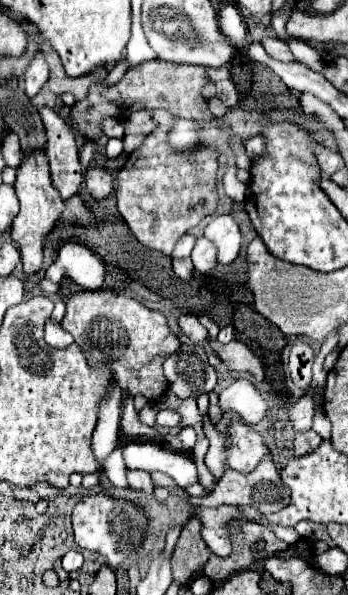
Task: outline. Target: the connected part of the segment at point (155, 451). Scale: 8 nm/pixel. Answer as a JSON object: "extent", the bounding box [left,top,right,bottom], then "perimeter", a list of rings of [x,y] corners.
{"extent":[123,442,199,490],"perimeter":[[[131,442],[123,448],[123,458],[131,470],[169,474],[183,490],[199,482],[197,464],[191,456],[185,452],[167,450],[155,442]]]}

